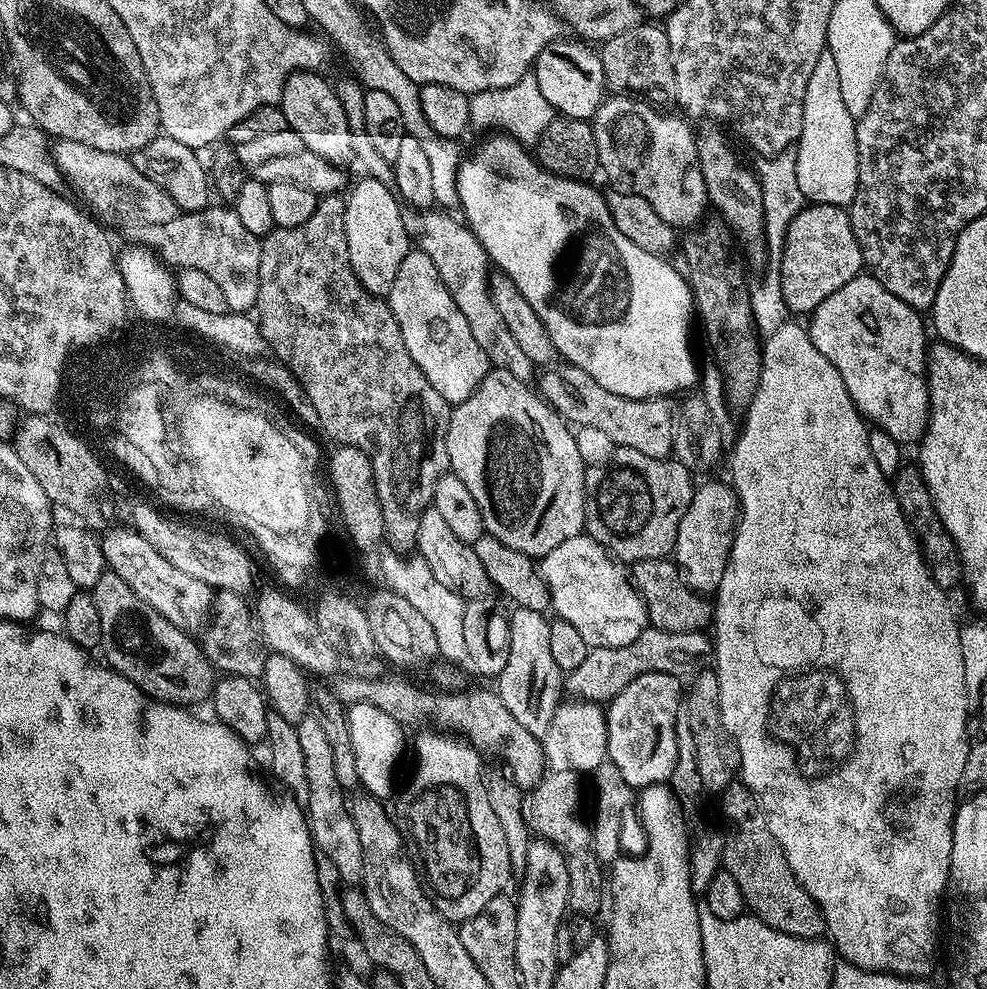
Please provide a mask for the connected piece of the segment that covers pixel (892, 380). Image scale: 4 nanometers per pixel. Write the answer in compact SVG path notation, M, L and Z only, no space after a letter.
M861 274L850 278L850 282L846 282L846 286L842 286L842 290L834 290L834 294L830 294L830 298L826 298L826 302L819 304L810 313L809 320L812 321L807 321L806 324L814 346L818 346L818 351L832 363L834 370L838 370L842 382L846 382L846 390L854 402L854 406L860 411L860 415L869 425L881 428L886 434L890 434L890 438L894 438L902 446L919 445L920 441L924 439L924 431L928 428L928 349L930 339L928 340L927 334L924 333L924 324L926 328L925 317L923 320L920 316L923 315L917 309L911 308L906 302L902 302L902 298L890 294L886 290L886 286L882 286L882 282L878 282L871 274Z

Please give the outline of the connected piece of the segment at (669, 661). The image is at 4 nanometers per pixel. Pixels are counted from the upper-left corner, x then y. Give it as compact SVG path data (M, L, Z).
M649 627L634 642L630 642L630 646L622 646L621 648L594 648L587 654L586 658L580 665L578 670L567 673L566 688L568 684L568 696L578 700L591 700L593 702L607 702L618 695L626 686L630 686L630 682L634 678L638 678L642 674L650 674L651 672L661 672L662 674L670 674L677 678L687 677L689 674L695 673L701 667L700 664L704 659L709 659L710 653L713 651L714 644L711 639L704 637L703 631L698 632L664 632L661 628Z

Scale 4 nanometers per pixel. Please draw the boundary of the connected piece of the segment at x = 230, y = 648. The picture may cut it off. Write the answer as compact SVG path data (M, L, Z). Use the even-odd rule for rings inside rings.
M217 591L210 609L210 619L203 629L202 647L204 656L212 663L217 673L230 676L246 676L249 678L263 677L266 658L269 653L260 638L250 604L238 592Z

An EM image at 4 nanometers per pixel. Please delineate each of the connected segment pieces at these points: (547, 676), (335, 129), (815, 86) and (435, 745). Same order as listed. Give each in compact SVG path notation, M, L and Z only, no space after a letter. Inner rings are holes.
M513 607L508 617L510 626L510 658L506 662L506 670L499 676L498 684L504 688L516 688L521 684L524 688L544 688L540 692L540 701L536 708L544 715L551 717L558 707L556 692L552 688L561 687L562 673L558 662L550 654L549 617L538 610L526 610Z
M294 72L284 84L282 98L278 107L286 114L288 127L298 134L301 145L307 151L326 158L337 166L348 166L355 161L355 138L347 122L346 111L338 100L338 94L331 83L329 85L315 72Z
M825 50L818 54L818 62L810 74L806 85L806 102L802 110L802 134L796 141L796 169L798 170L798 190L802 190L805 201L814 204L851 205L858 190L858 142L856 141L857 117L846 110L842 102L842 85L838 83L838 66L834 54Z
M428 730L416 736L416 769L408 785L395 797L394 823L404 837L407 855L412 862L420 885L430 902L447 920L463 922L472 920L490 902L490 898L501 895L514 875L509 851L506 850L506 834L498 817L490 806L488 785L480 777L481 753L459 735L444 730Z

